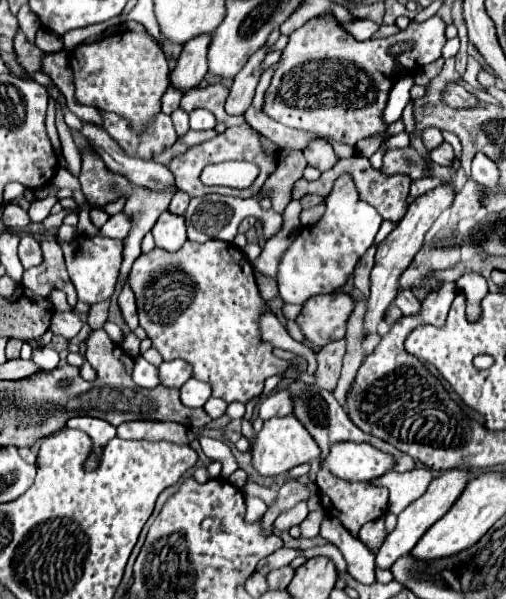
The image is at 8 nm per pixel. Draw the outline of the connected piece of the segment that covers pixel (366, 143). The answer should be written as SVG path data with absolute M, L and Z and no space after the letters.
M369 137L369 139L361 139L361 141L357 141L355 143L355 155L361 155L361 157L371 157L377 149L379 149L379 145L381 145L381 139L379 137Z

